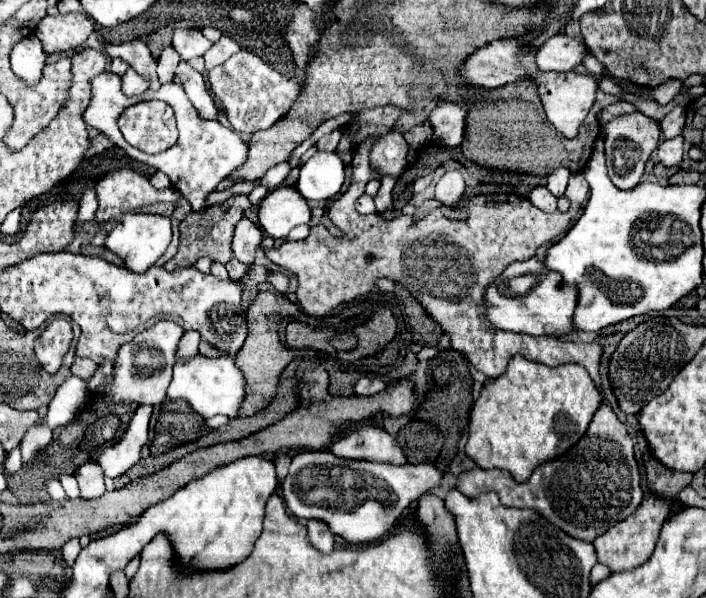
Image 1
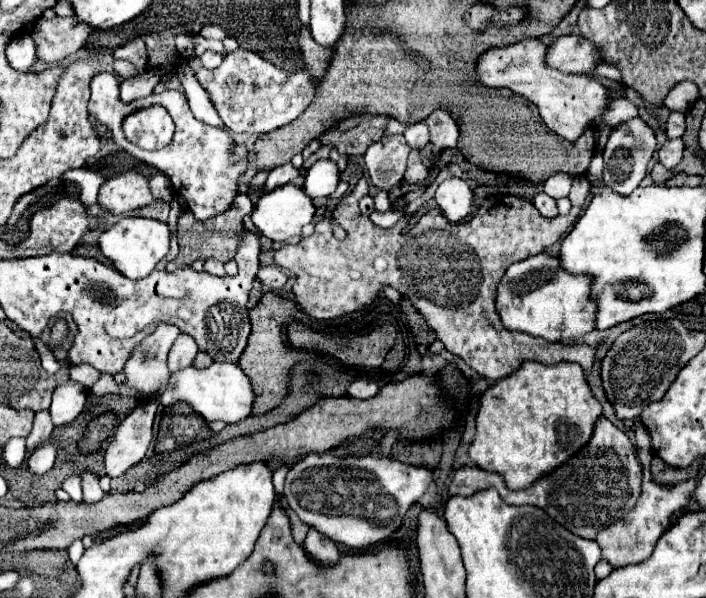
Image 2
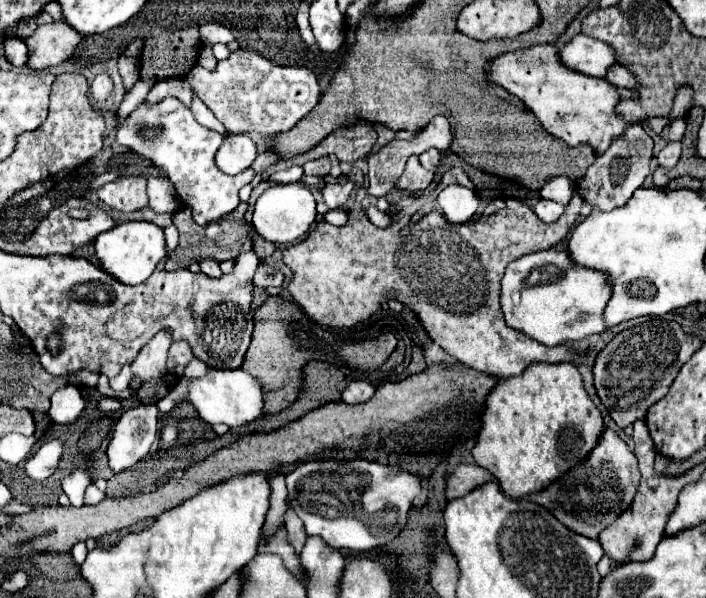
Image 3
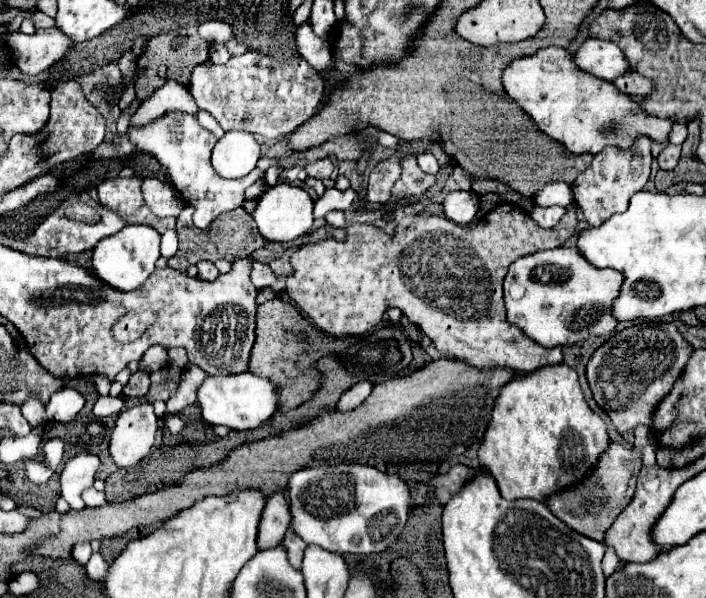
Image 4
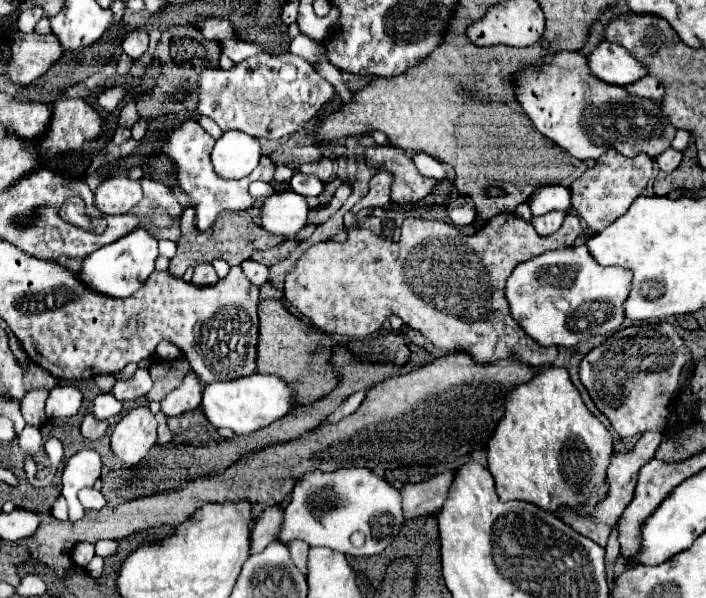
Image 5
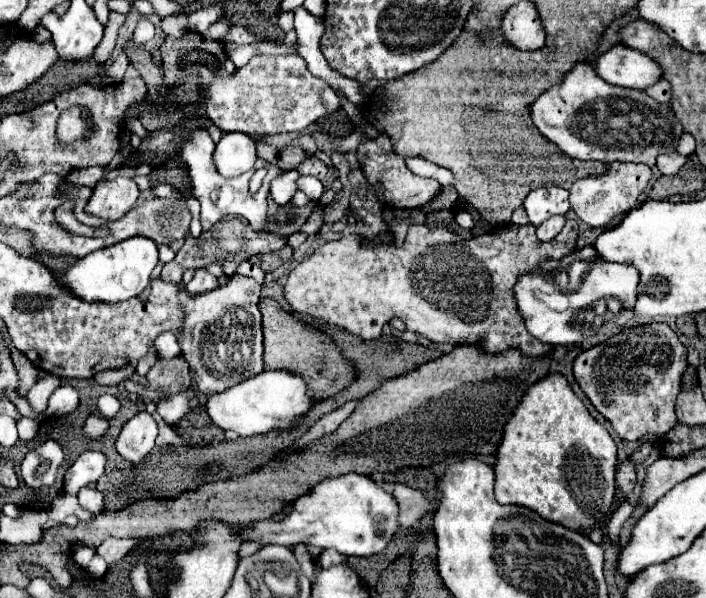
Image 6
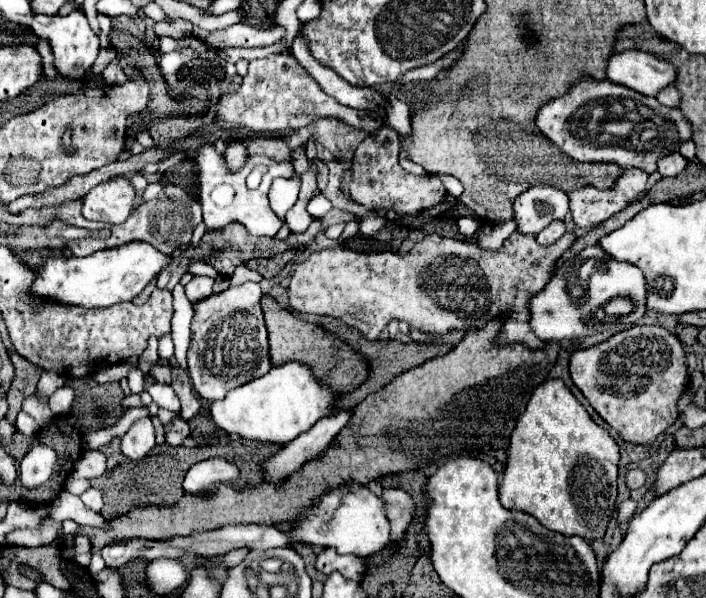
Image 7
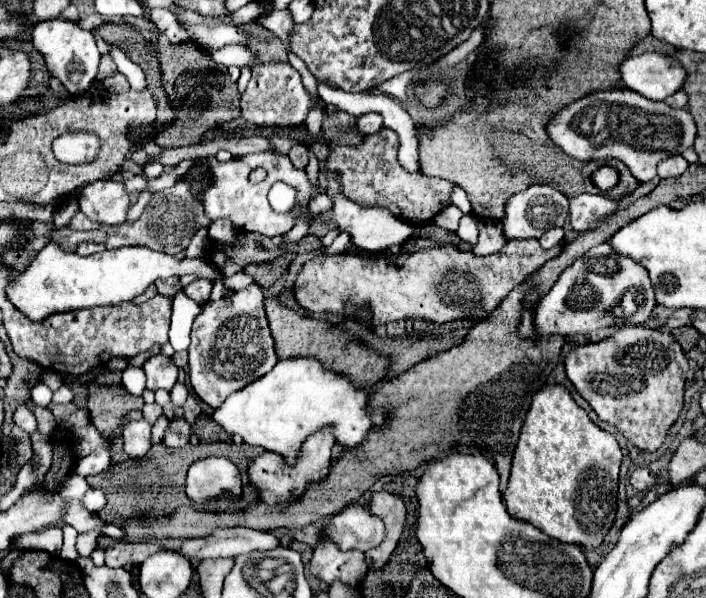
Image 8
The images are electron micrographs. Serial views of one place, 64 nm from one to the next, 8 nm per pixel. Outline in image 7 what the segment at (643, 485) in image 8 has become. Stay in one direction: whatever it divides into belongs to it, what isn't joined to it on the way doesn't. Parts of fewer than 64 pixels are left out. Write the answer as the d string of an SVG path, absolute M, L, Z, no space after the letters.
M628 470L626 476L624 476L624 482L626 482L626 486L628 486L630 490L640 488L640 486L644 484L644 480L646 480L646 474L644 474L642 470Z

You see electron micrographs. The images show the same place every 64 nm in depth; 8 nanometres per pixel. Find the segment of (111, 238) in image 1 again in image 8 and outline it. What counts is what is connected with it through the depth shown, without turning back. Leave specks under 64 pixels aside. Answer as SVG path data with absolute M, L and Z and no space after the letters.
M46 244L34 262L12 280L8 286L10 302L20 308L32 320L44 320L52 312L68 312L94 306L112 306L130 302L142 294L154 280L168 276L194 274L198 278L216 280L220 272L204 258L178 260L164 252L152 252L144 246L128 246L116 250L104 250L90 256L78 256L74 252L62 252L58 244Z

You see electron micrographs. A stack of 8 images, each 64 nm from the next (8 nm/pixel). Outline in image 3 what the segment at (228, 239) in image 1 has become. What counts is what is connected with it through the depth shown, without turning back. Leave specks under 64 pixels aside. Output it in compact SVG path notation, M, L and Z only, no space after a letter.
M178 210L172 216L174 226L180 232L180 244L176 248L176 252L172 254L172 258L166 262L166 268L188 268L192 262L200 262L204 258L214 258L216 262L224 262L224 260L234 260L240 252L238 246L218 246L216 240L206 236L206 226L200 228L192 216L190 210Z

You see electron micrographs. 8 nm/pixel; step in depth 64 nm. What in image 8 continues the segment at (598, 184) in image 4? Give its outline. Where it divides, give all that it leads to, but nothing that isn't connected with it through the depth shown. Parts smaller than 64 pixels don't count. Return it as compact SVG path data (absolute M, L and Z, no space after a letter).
M580 194L570 200L570 220L572 228L578 232L586 232L592 228L592 222L604 220L606 216L614 214L624 198L630 194L624 194L622 198L608 200L604 194Z

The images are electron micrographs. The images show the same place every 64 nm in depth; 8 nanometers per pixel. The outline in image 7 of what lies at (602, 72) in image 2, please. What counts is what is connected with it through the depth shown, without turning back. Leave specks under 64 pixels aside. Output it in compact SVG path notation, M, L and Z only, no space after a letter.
M670 84L670 86L666 86L666 88L662 88L660 92L658 92L658 96L656 96L662 104L666 104L666 106L678 106L678 100L680 100L680 94L678 94L678 90Z

